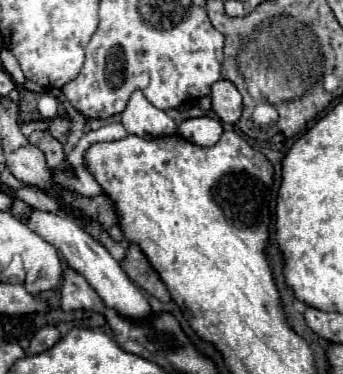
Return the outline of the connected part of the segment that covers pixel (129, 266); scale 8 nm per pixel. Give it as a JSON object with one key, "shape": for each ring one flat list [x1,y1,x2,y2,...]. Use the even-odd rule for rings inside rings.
{"shape":[[129,245,127,247,127,257,121,263,125,273,129,275,129,279,141,287,143,291,147,291,149,295,157,297,163,303,169,303,171,297,167,293,167,287,163,285,163,281,159,279,159,275,153,271,153,267,149,265,149,261,145,259,145,255,139,251,137,245]]}

